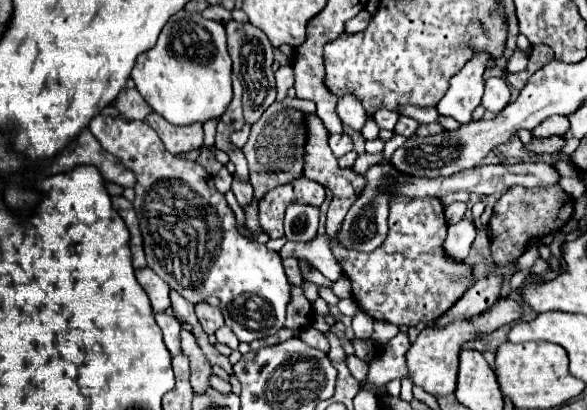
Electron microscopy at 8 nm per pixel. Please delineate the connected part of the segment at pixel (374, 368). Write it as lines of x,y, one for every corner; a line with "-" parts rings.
400,332
396,338
392,338
392,342
388,342
388,346
372,360
368,382
362,382
362,388
372,390
370,384
384,386
394,378
400,378
400,380
408,378
408,368
406,368
408,348
410,348
410,340
406,334

